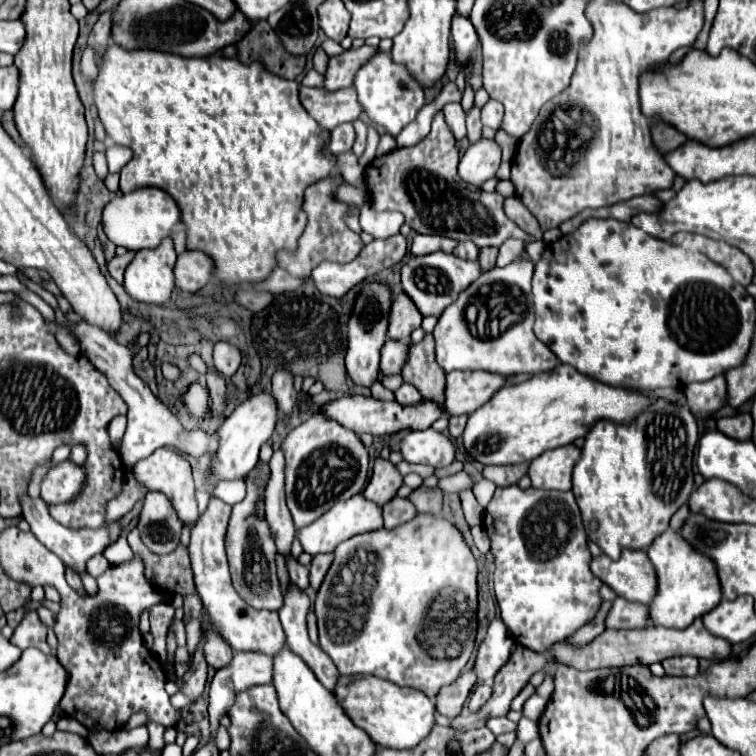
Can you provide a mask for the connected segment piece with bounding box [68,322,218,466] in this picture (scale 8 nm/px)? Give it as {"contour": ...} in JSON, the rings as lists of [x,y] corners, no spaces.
{"contour":[[[78,322],[76,326],[72,326],[68,330],[72,336],[76,336],[82,354],[92,362],[92,366],[96,370],[100,370],[108,378],[110,386],[128,404],[128,428],[122,438],[122,446],[118,450],[124,464],[134,466],[138,460],[142,460],[144,456],[150,456],[160,446],[172,446],[172,448],[176,448],[188,456],[194,456],[194,458],[200,458],[200,456],[210,456],[210,460],[216,458],[218,434],[208,434],[198,428],[184,430],[182,424],[178,422],[178,418],[150,392],[150,388],[144,384],[144,380],[136,376],[136,372],[132,370],[132,354],[126,346],[118,344],[108,332],[102,332],[102,330],[88,326],[84,322]]]}

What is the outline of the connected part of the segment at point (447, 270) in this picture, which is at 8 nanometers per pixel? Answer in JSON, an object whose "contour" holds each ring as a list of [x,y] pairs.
{"contour":[[[434,252],[426,256],[412,256],[402,266],[402,288],[404,292],[416,302],[422,316],[440,316],[444,308],[448,308],[458,294],[468,288],[478,276],[480,276],[480,264],[470,260],[460,260],[454,254],[446,252]]]}

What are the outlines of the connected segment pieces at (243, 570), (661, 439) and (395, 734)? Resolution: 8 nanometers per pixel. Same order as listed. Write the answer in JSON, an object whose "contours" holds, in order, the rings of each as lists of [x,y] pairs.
{"contours":[[[[246,480],[248,484],[248,494],[242,502],[238,502],[232,508],[232,518],[228,526],[228,564],[230,564],[230,574],[232,574],[232,584],[236,592],[240,594],[242,600],[246,600],[252,608],[262,608],[262,610],[280,610],[284,600],[282,600],[282,590],[280,582],[276,576],[276,546],[272,544],[272,536],[268,532],[268,522],[258,520],[254,516],[254,508],[260,500],[260,490],[252,480]]],[[[658,400],[644,414],[640,414],[630,426],[614,424],[600,420],[586,434],[582,446],[582,458],[574,466],[574,496],[582,512],[586,534],[598,548],[612,560],[620,558],[624,548],[646,550],[656,536],[668,530],[672,514],[688,502],[690,492],[694,490],[694,472],[692,458],[698,444],[698,424],[692,412],[686,406],[676,406],[666,400]]],[[[340,676],[334,698],[346,716],[382,748],[412,748],[434,726],[434,704],[422,692],[400,688],[378,676]]]]}

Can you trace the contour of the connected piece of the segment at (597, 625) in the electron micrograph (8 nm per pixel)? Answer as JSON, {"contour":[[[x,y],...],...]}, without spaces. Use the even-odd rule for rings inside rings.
{"contour":[[[604,602],[602,604],[602,608],[600,608],[600,612],[596,614],[596,618],[592,620],[592,622],[588,622],[584,628],[580,628],[580,632],[576,632],[574,636],[570,636],[568,640],[572,642],[572,644],[588,644],[590,640],[594,640],[596,636],[600,636],[604,630],[606,630],[606,624],[604,624],[604,620],[606,620],[606,616],[608,616],[608,612],[610,612],[610,608],[612,608],[612,604],[608,604],[608,602]]]}

